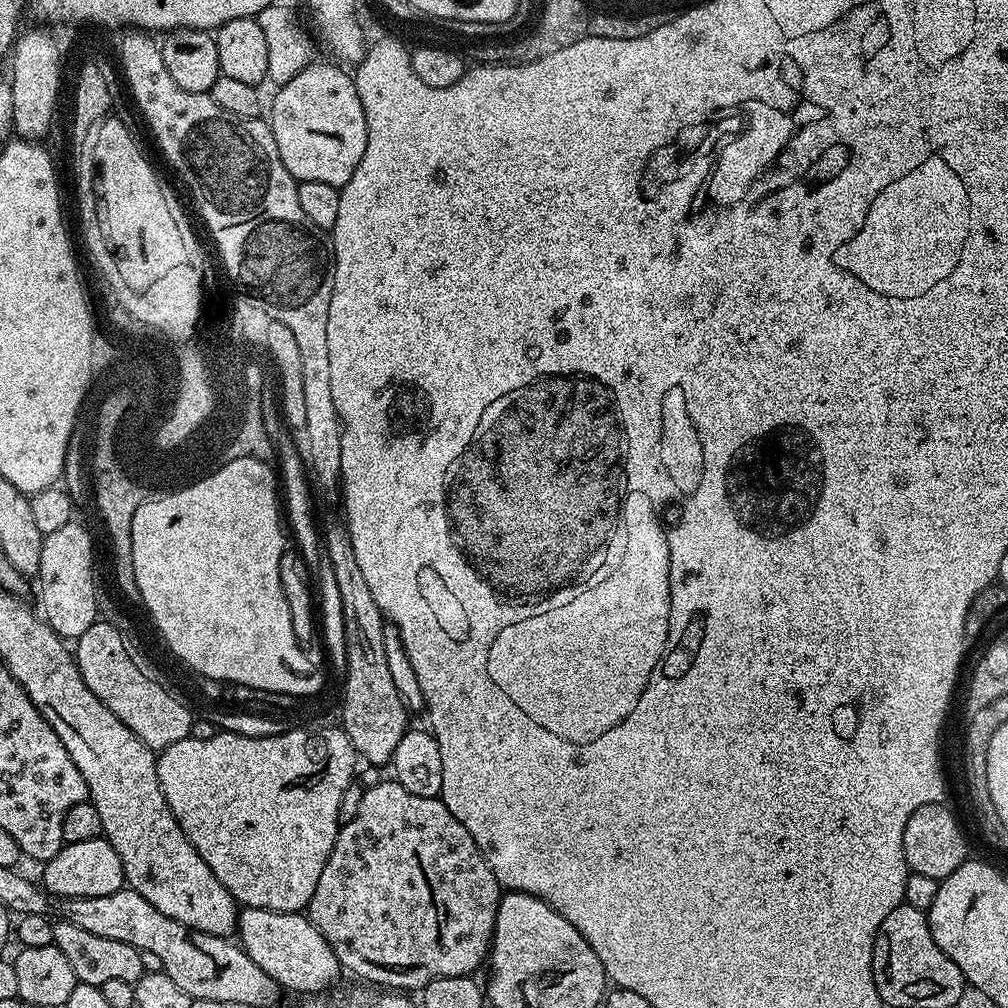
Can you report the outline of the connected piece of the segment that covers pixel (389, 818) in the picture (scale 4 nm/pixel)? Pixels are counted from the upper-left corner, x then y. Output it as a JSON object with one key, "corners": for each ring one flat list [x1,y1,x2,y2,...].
{"corners":[[388,778,381,784,376,784,365,787,362,794,362,802,358,802,358,814,354,814,354,818,350,818,350,822,341,824,340,831,336,834,336,841,334,842,334,850,330,854,330,858,326,862,326,870,322,870,322,878,318,878,318,887,314,889,314,898,310,898,308,907,306,909,306,915,309,920,312,921,312,925,317,928,322,934,322,938,326,938,326,942,332,944,332,949,337,958,340,959,341,969,353,972,356,976,361,976,364,980,369,980,372,984,380,984,376,986,383,986,388,990,408,990,404,988,416,988,416,990,423,990,431,980,437,980,438,978,446,978,447,976,466,976,475,973,475,968,480,963,487,961,490,956,490,949,492,947,492,931,496,925,496,911,500,905,500,897,502,895,502,889,500,883,496,881,495,874,490,870,490,866,486,862,486,858,478,850,478,846,474,842,474,838,470,838,470,830,466,830,466,826,462,826,462,822,458,822,458,818,454,818,454,814,450,814,450,810,444,805,443,800,437,797,422,797,417,794,410,794,410,791,406,790,404,786,397,783,395,779]]}

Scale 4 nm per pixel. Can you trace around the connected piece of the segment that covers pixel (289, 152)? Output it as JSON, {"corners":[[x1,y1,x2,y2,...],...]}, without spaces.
{"corners":[[313,62,295,74,285,84,275,89,276,97,272,100,272,120,270,127,274,134,274,142,278,142,278,154,297,180,306,182,326,182,326,186,343,188,346,182,358,170,358,162,362,162,362,154,366,150,368,127,366,114,362,110,362,102,358,98,356,81,351,75,343,72,343,67,332,64]]}

